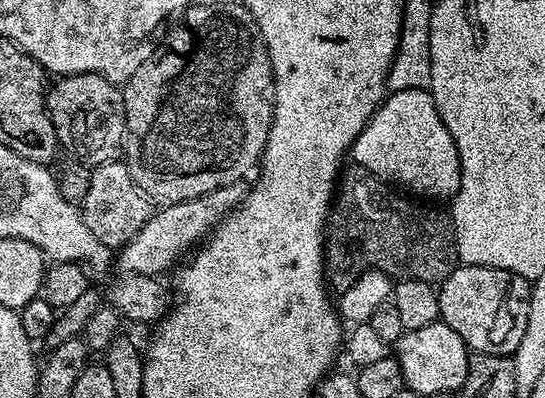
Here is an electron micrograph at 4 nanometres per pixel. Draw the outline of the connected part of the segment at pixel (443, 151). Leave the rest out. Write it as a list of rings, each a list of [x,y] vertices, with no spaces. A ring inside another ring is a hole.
[[[425,89],[391,92],[378,106],[378,110],[372,115],[372,119],[364,127],[364,131],[354,140],[352,161],[353,164],[364,167],[369,173],[375,173],[387,183],[393,183],[403,190],[411,189],[411,191],[406,190],[411,194],[419,193],[419,195],[414,195],[422,199],[430,199],[426,197],[452,199],[458,194],[460,187],[462,164],[458,148],[448,127],[444,127],[444,119],[440,119],[440,111],[436,111],[436,103]]]

